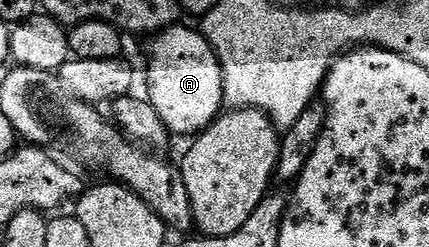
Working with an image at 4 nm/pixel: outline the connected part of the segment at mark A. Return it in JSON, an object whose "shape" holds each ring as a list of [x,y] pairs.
{"shape":[[[174,26],[152,37],[147,99],[170,133],[192,137],[222,115],[223,76],[213,48],[196,27]]]}

